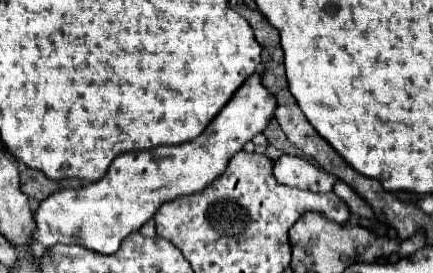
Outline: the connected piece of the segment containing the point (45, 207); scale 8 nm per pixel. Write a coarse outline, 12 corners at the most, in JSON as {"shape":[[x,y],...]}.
{"shape":[[253,73],[193,141],[49,195],[33,239],[105,255],[199,193],[275,117]]}

